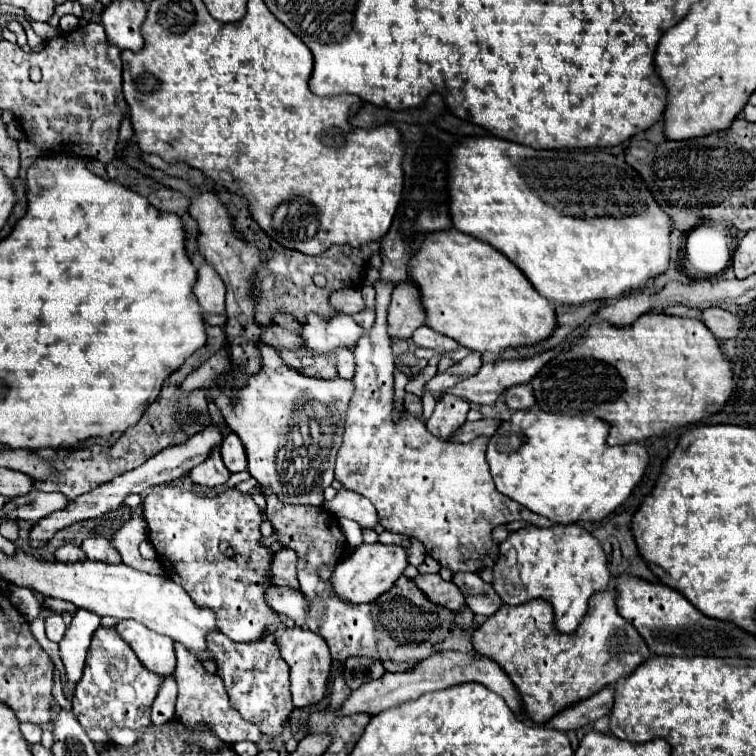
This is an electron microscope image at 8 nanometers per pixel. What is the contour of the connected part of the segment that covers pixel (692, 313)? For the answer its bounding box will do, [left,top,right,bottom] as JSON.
[664,305,700,317]

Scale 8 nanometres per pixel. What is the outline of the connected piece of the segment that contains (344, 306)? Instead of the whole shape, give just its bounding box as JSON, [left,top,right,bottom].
[330,289,366,315]

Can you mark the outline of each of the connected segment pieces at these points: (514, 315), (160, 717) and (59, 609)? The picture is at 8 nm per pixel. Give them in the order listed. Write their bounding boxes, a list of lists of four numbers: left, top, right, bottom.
[[408,227,556,355],[152,675,178,727],[43,598,78,614]]

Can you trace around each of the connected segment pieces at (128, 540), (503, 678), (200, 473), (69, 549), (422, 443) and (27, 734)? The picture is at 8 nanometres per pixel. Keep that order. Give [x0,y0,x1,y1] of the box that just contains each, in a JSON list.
[[110,515,164,575],[340,651,524,719],[188,449,230,489],[54,543,86,563],[336,283,552,573],[20,723,42,745]]

